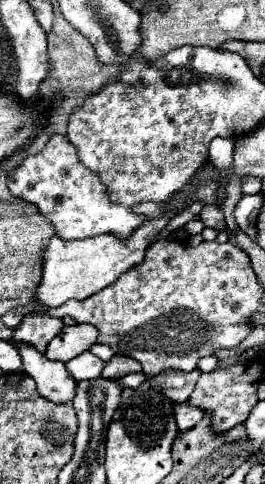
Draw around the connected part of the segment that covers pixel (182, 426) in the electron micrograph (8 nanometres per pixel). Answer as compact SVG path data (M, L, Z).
M177 403L175 405L175 417L177 417L179 431L187 431L187 429L195 427L201 421L203 411L199 407L189 405L189 403Z

